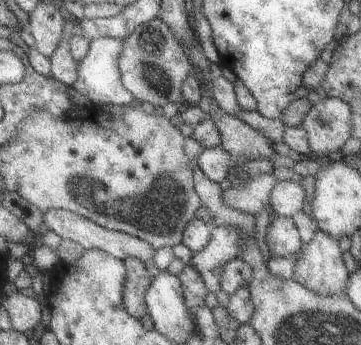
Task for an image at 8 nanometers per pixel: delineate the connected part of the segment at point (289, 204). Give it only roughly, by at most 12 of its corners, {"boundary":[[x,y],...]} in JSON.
{"boundary":[[276,181],[268,204],[282,217],[306,206],[299,182]]}

